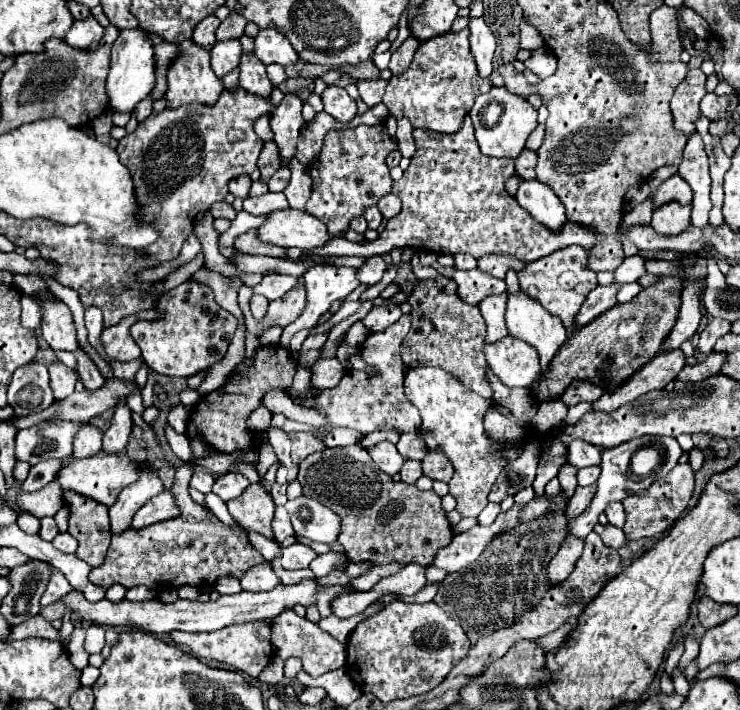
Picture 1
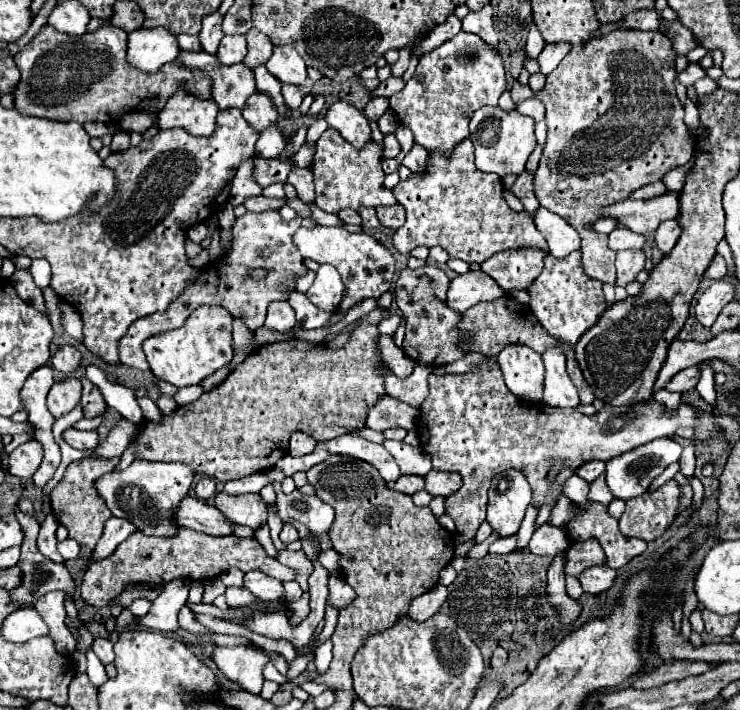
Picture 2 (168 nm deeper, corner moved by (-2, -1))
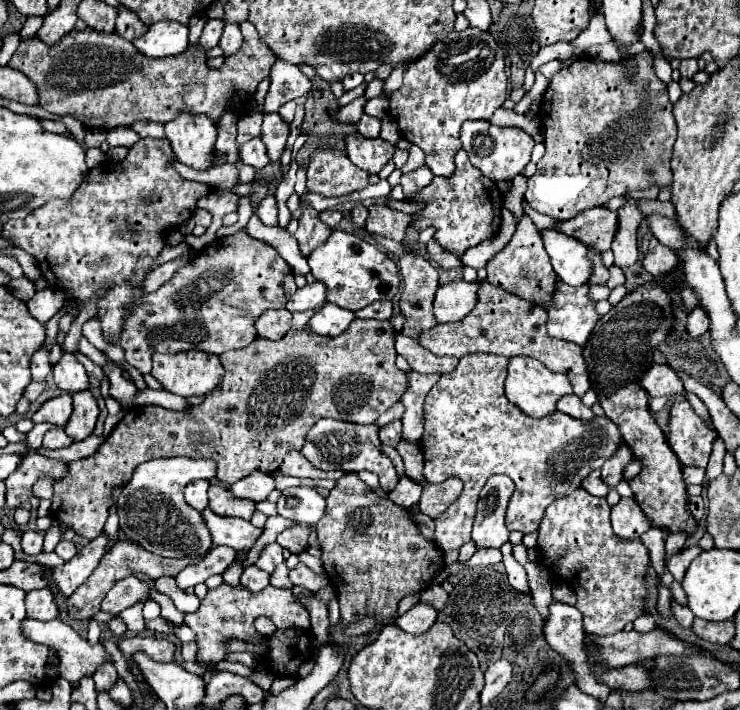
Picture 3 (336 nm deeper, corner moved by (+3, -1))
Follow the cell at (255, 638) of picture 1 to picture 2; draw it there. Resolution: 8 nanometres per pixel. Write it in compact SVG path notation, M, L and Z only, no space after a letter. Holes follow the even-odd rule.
M215 647L213 661L219 671L243 687L249 693L261 693L263 687L263 665L269 661L267 655L253 647Z

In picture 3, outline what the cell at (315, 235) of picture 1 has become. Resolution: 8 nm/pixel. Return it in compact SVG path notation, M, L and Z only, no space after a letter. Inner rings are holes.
M332 231L330 237L318 245L310 255L308 255L308 265L312 269L312 275L326 285L326 299L338 307L358 311L374 301L380 299L394 299L398 293L398 267L396 263L376 249L374 245L366 243L362 237L346 231ZM338 295L338 297L336 297ZM348 295L348 303L346 297Z

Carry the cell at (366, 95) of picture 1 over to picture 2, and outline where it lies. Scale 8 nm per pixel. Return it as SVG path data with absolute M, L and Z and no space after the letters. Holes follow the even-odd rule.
M373 97L369 103L367 103L367 107L365 107L365 119L369 119L369 121L377 121L385 111L389 109L389 105L387 105L387 99L383 99L383 97Z

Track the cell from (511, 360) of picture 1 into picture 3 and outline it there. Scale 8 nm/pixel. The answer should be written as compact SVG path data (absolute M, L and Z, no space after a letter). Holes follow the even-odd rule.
M510 357L508 377L506 377L506 397L510 399L510 403L518 405L524 413L532 417L544 417L556 411L556 401L566 393L572 393L572 385L568 377L564 377L562 373L550 371L532 357Z

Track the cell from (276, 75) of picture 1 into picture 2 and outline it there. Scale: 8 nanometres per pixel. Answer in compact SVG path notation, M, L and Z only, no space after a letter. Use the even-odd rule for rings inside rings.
M283 85L283 97L285 97L285 103L291 111L299 109L301 107L301 101L303 101L303 95L299 91L299 87L295 85Z

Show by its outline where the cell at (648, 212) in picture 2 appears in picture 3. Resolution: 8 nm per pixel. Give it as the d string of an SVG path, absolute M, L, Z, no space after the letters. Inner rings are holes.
M606 207L586 209L578 213L574 219L568 219L558 225L558 231L576 237L578 241L594 247L596 251L610 249L616 229L618 229L618 213Z

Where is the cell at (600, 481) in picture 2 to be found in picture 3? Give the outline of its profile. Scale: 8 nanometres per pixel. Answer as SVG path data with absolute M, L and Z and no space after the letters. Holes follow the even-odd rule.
M624 443L604 465L602 465L602 481L608 485L608 489L616 489L616 485L622 479L622 469L624 465L632 459L632 451L628 449L628 445Z

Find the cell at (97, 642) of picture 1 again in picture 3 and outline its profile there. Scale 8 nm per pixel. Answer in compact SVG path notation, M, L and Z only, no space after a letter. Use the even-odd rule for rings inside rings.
M104 661L104 665L100 665L100 669L96 669L96 673L92 675L92 679L94 679L98 691L108 691L114 685L114 681L118 679L114 663Z

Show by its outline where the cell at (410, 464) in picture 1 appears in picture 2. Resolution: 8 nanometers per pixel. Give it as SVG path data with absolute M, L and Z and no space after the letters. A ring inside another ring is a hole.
M401 475L395 483L395 491L399 493L405 493L405 495L413 495L417 491L421 491L425 485L423 477L417 477L417 475Z

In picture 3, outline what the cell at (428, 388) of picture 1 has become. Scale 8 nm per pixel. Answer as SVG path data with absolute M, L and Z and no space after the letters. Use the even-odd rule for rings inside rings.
M470 353L460 359L456 369L452 373L444 373L440 381L430 389L430 393L424 399L424 435L422 435L422 453L424 453L424 477L430 483L440 483L448 477L460 477L464 481L462 495L440 515L434 519L436 531L434 541L442 551L460 549L464 543L470 541L470 527L476 513L476 503L480 489L484 487L486 479L496 473L510 475L510 479L516 485L516 491L510 499L508 513L506 513L506 525L512 531L532 533L538 529L546 507L574 489L580 487L580 481L594 469L600 469L608 457L616 451L616 445L620 445L620 429L614 421L610 421L606 415L594 417L592 421L576 421L574 417L568 417L560 411L548 413L548 417L528 417L516 409L505 395L504 381L506 379L506 365L508 359L494 355L494 353Z

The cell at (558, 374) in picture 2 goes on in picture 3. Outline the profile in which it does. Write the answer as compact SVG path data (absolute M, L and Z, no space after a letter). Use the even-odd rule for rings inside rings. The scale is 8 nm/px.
M570 393L568 397L560 397L560 401L556 403L556 409L562 411L562 413L566 413L566 415L570 415L570 417L582 419L582 421L588 421L588 419L594 417L592 409L586 407L586 405L582 403L582 399L576 397L574 393Z

